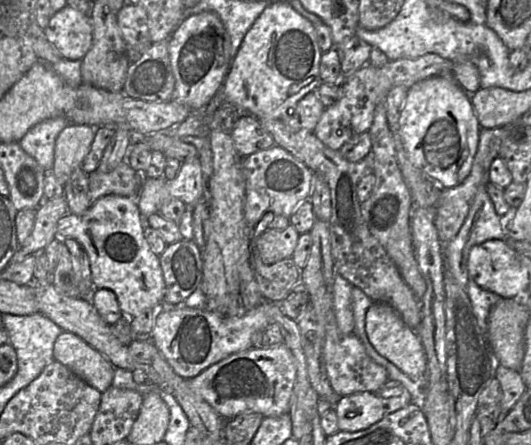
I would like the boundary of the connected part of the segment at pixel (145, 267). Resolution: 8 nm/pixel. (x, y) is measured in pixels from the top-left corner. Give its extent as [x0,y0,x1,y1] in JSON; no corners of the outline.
[56,194,165,316]

